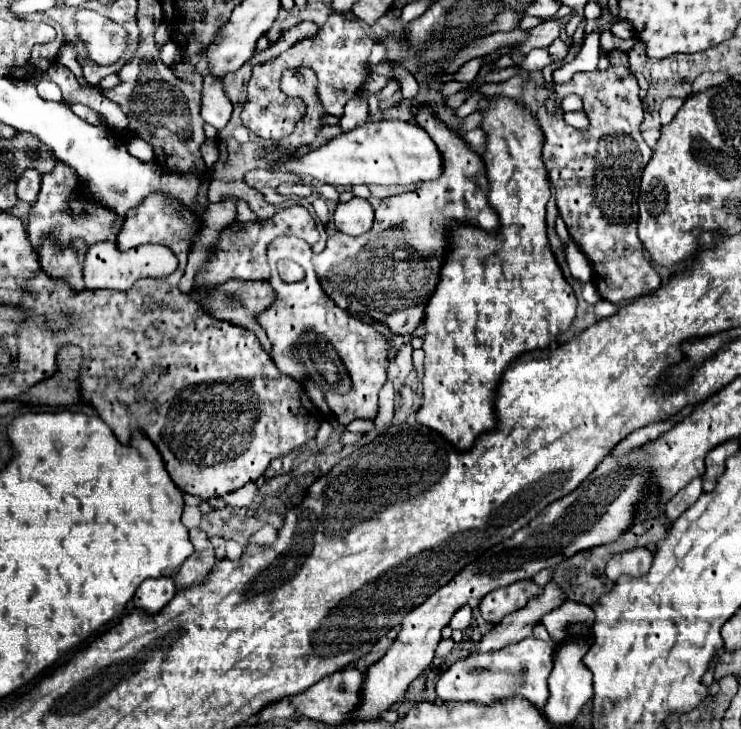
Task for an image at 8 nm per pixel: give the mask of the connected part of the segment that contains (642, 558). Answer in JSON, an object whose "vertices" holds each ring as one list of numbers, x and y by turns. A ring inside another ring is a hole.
{"vertices":[[635,547,631,551,623,551,623,553,613,555,607,563,605,573,611,581,617,581,621,575,639,577,639,575,645,575,649,571,651,563,653,563,651,551,645,547]]}

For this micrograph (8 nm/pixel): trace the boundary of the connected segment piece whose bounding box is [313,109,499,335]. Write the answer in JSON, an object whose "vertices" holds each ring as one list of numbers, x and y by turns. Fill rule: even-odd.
{"vertices":[[421,109,415,119,435,141,443,157,443,173,435,181,425,181,417,191,393,195,377,203,373,231,399,229,401,233,405,233,403,243,389,249,351,249,351,239,337,233,327,239,325,251,313,257,319,283,337,307,345,309,351,315,369,315,373,321,383,323,395,335,409,333,423,321,423,307,427,305,431,291,435,291,437,287,439,267,445,255,445,223,449,219,457,219,489,233,497,231,499,227,497,215,487,203,487,181,481,155,473,153,463,139,459,139,451,129,433,119,429,111],[415,231,417,243,413,243,413,235,409,235]]}

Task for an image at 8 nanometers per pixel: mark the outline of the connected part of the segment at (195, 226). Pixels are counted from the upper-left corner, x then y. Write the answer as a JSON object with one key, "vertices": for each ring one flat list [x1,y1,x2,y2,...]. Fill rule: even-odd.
{"vertices":[[153,193,147,199,143,199,143,203,139,203,137,207,133,207,127,215,125,215,125,223,117,235,117,249,119,251,127,251,131,247,137,245,145,245,145,243,159,243,169,247,173,253,175,249,191,249,197,233,201,229,199,225,201,221,197,219,195,213,191,213,191,209,183,207,181,203,167,203,167,197,163,193]]}

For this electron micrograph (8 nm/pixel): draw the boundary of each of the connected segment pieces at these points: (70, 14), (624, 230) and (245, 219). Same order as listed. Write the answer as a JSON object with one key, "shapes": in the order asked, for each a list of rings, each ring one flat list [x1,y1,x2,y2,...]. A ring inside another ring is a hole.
{"shapes":[[[53,7,53,9,45,11,43,15,47,15,49,19,55,19,57,23,61,23,65,43,71,43,75,47,77,47,77,43,81,43,79,37,77,37,77,33,75,33,75,9,71,9,71,7,65,7,65,9]],[[609,65,605,71,595,69,589,73,575,73,569,83,555,83,553,81,553,87,557,93,555,95,557,113,549,115,549,111,545,107,547,99,549,99,549,85,547,83,537,87,535,99,539,103,537,117,539,117,539,123,541,123,543,133,545,133,543,159,545,159,547,171,549,171,549,179,555,187,559,215,565,221,571,239,579,245,579,249,587,255,587,259,595,267,595,273,597,273,595,287,605,301,621,303,621,301,631,301,631,299,637,299,641,295,647,295,649,291,655,291,661,287,661,275,651,265,651,261,645,257,643,245,637,237,639,181,641,181,643,167,649,163,651,153,653,153,649,149,649,145,643,141,641,131,639,131,639,125,643,121,643,105,641,105,641,97,639,97,637,79,629,73,629,69,625,65],[571,93,575,93,583,99,585,113,591,121,589,131,585,131,585,133,579,133,577,129,569,127,563,121,561,99,571,95]],[[238,200,236,202,237,215,236,220,241,221,241,223,249,223,249,221,257,221,257,217,255,217,255,213,251,213,251,210,243,205,247,205,242,200]]]}

